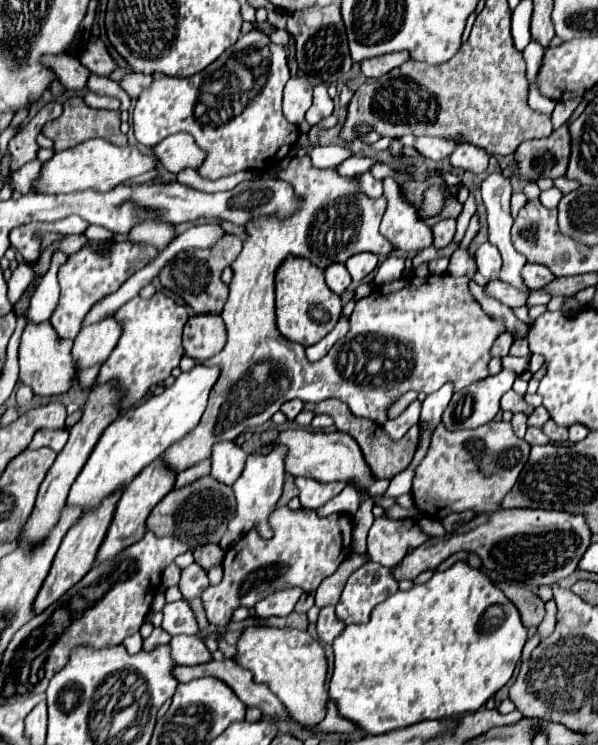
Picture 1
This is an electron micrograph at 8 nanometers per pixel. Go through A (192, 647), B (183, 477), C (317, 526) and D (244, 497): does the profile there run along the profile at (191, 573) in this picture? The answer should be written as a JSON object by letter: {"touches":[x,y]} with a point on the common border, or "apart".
{"A":"apart","B":"apart","C":{"touches":[203,591]},"D":"apart"}

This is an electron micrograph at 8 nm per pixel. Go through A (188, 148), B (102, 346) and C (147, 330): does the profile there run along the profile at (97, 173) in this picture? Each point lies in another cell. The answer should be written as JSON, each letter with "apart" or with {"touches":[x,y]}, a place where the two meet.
{"A":{"touches":[156,157]},"B":"apart","C":"apart"}

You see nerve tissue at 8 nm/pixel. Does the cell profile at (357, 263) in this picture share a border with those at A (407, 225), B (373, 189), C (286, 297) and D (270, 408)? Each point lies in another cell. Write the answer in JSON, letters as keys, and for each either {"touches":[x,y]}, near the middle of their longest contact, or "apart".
{"A":"apart","B":"apart","C":"apart","D":{"touches":[363,252]}}

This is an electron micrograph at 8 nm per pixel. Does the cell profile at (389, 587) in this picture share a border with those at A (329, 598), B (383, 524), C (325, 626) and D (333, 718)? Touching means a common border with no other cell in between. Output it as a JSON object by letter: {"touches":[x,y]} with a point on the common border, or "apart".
{"A":{"touches":[347,580]},"B":{"touches":[380,564]},"C":{"touches":[338,616]},"D":"apart"}

